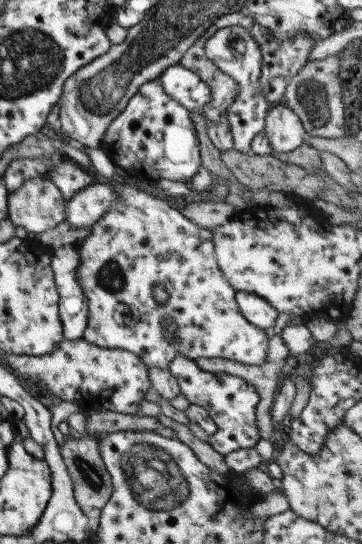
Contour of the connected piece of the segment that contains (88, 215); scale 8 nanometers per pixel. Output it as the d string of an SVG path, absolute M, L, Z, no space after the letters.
M103 181L80 189L68 202L68 221L72 228L80 230L96 224L110 209L114 199L116 192Z

